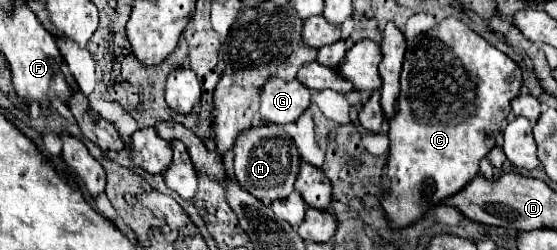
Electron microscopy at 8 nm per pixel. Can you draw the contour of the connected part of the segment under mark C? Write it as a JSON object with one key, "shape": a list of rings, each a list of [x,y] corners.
{"shape":[[[455,17],[443,19],[409,43],[401,69],[397,113],[389,121],[391,149],[387,175],[391,187],[383,197],[383,209],[393,227],[411,225],[423,217],[431,205],[439,205],[441,199],[459,193],[479,173],[479,161],[493,149],[499,127],[511,111],[511,101],[519,95],[519,87],[521,67]]]}

